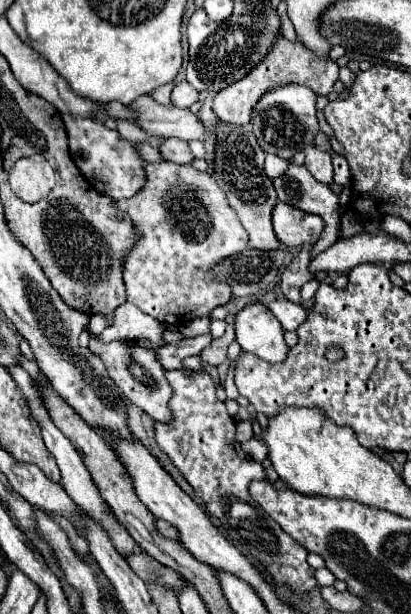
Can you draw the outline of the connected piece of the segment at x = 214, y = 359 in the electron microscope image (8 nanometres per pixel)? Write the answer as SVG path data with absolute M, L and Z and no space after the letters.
M229 325L223 337L213 339L213 343L201 351L201 359L203 359L205 363L217 367L219 363L223 363L223 361L227 359L227 347L229 347L229 343L231 343L233 339L235 339L235 333L233 333L233 327Z

